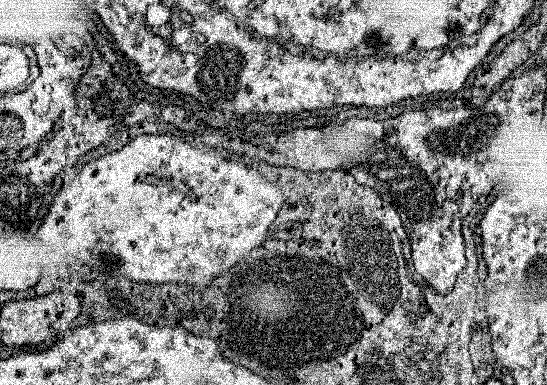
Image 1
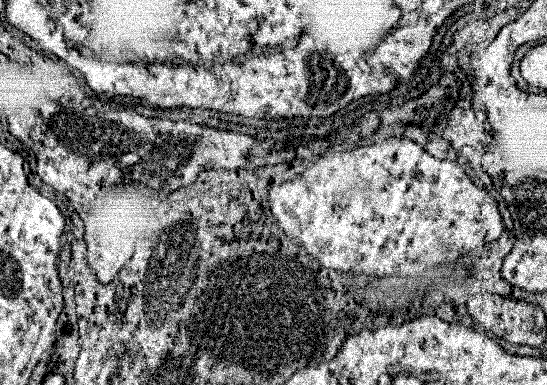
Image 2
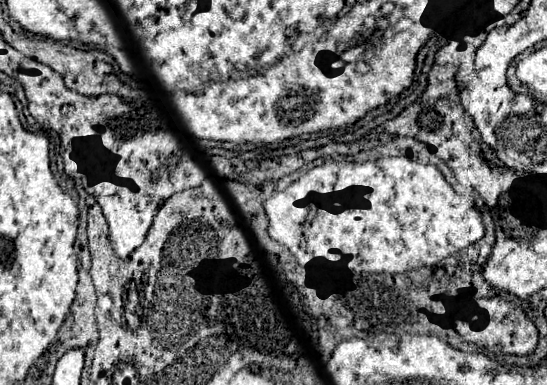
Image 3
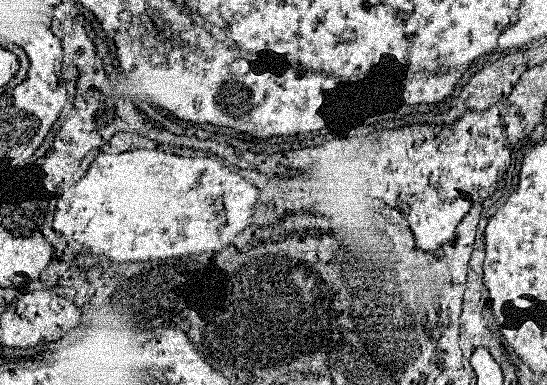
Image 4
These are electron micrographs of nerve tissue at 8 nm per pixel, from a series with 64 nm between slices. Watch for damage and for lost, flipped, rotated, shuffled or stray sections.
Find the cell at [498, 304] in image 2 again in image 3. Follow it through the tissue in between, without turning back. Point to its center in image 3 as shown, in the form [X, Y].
[498, 325]

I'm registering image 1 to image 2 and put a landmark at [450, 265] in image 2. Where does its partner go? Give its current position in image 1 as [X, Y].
[96, 265]

